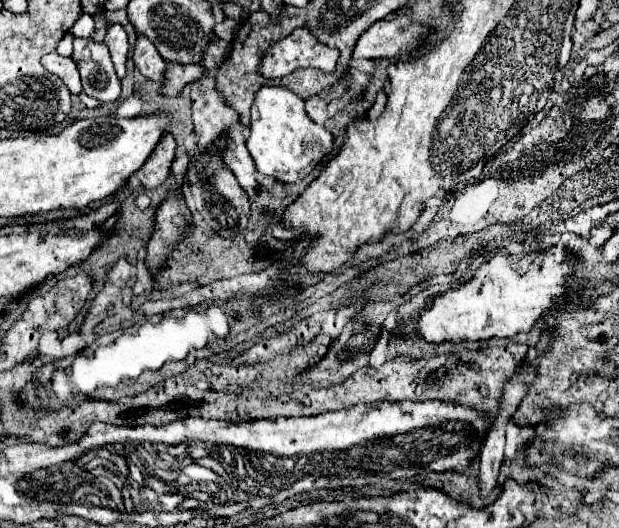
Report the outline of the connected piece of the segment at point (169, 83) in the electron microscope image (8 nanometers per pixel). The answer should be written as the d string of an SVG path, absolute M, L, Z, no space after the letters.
M175 63L167 65L167 75L165 75L165 85L163 85L163 93L165 95L177 95L187 83L197 81L205 75L203 65L195 63L195 65L187 65L187 67L179 67Z

